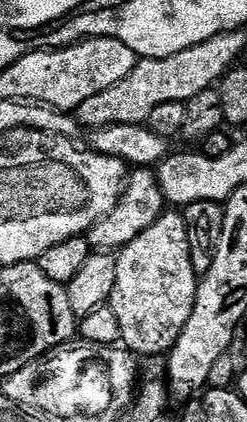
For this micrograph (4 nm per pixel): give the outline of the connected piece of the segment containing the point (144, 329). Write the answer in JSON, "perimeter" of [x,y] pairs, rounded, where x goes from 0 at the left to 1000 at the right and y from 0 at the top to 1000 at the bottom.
{"perimeter":[[[664,500],[538,576],[478,592],[466,621],[474,671],[457,671],[441,720],[490,773],[494,815],[567,848],[688,836],[749,765],[765,765],[765,746],[781,746],[806,678],[765,604],[765,547],[737,502]]]}

